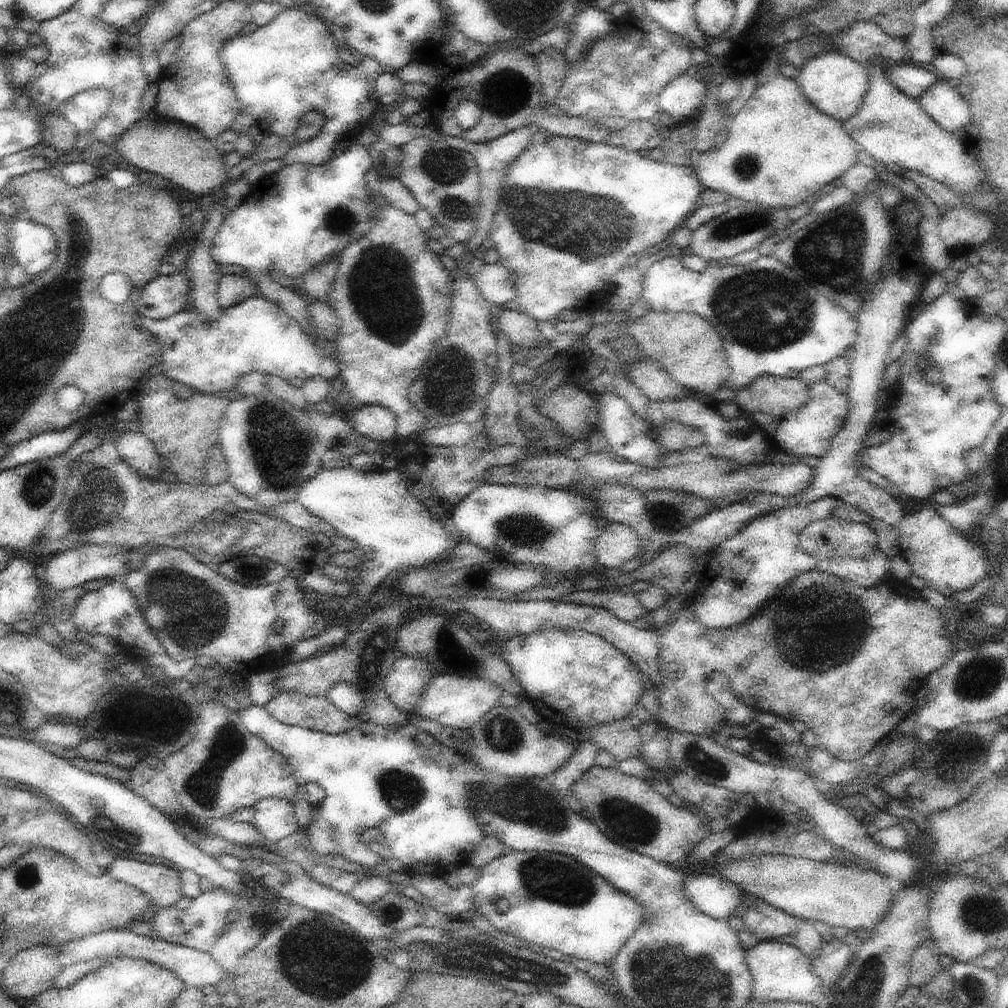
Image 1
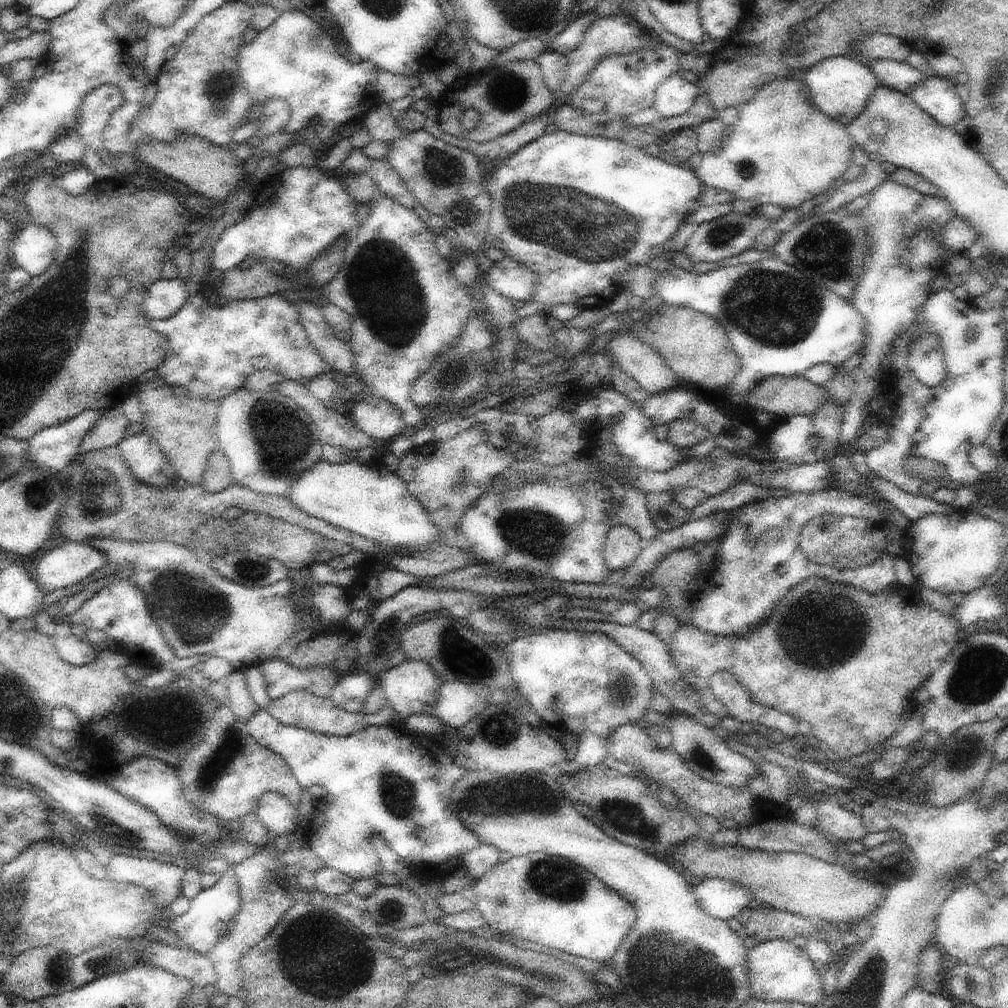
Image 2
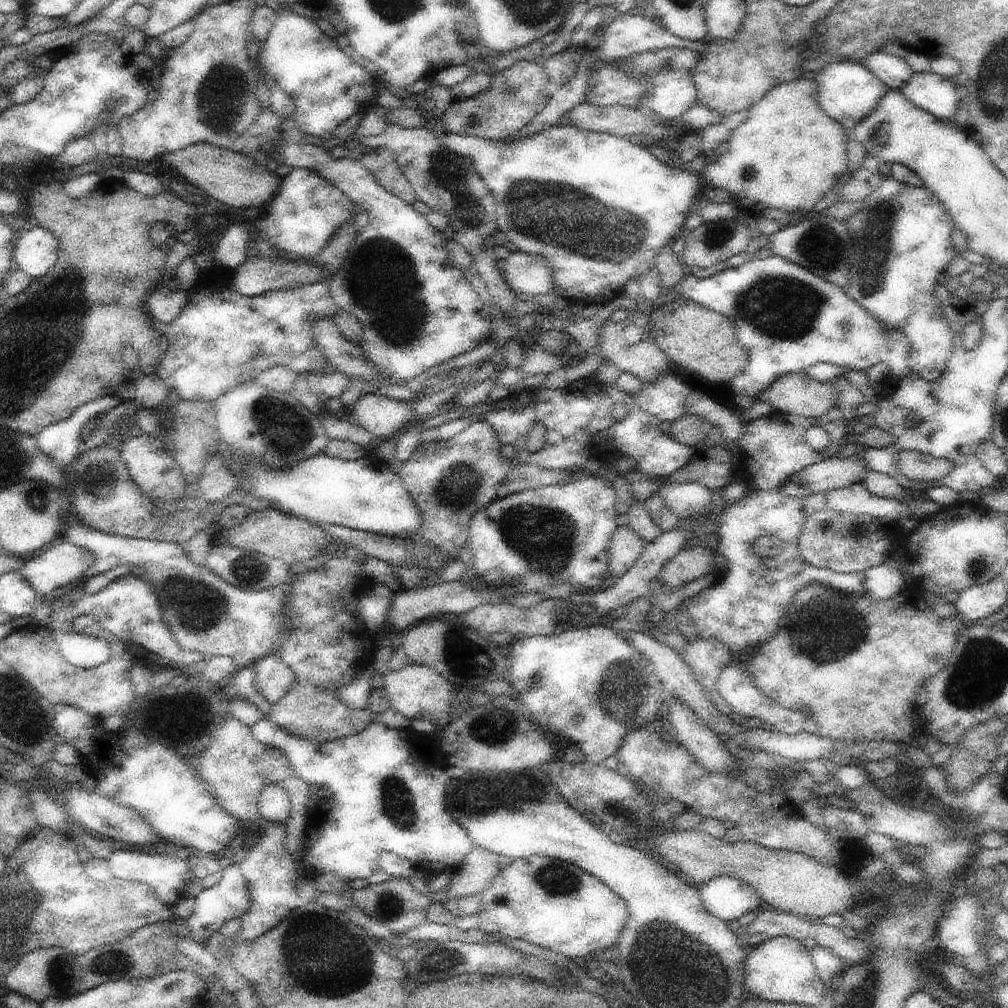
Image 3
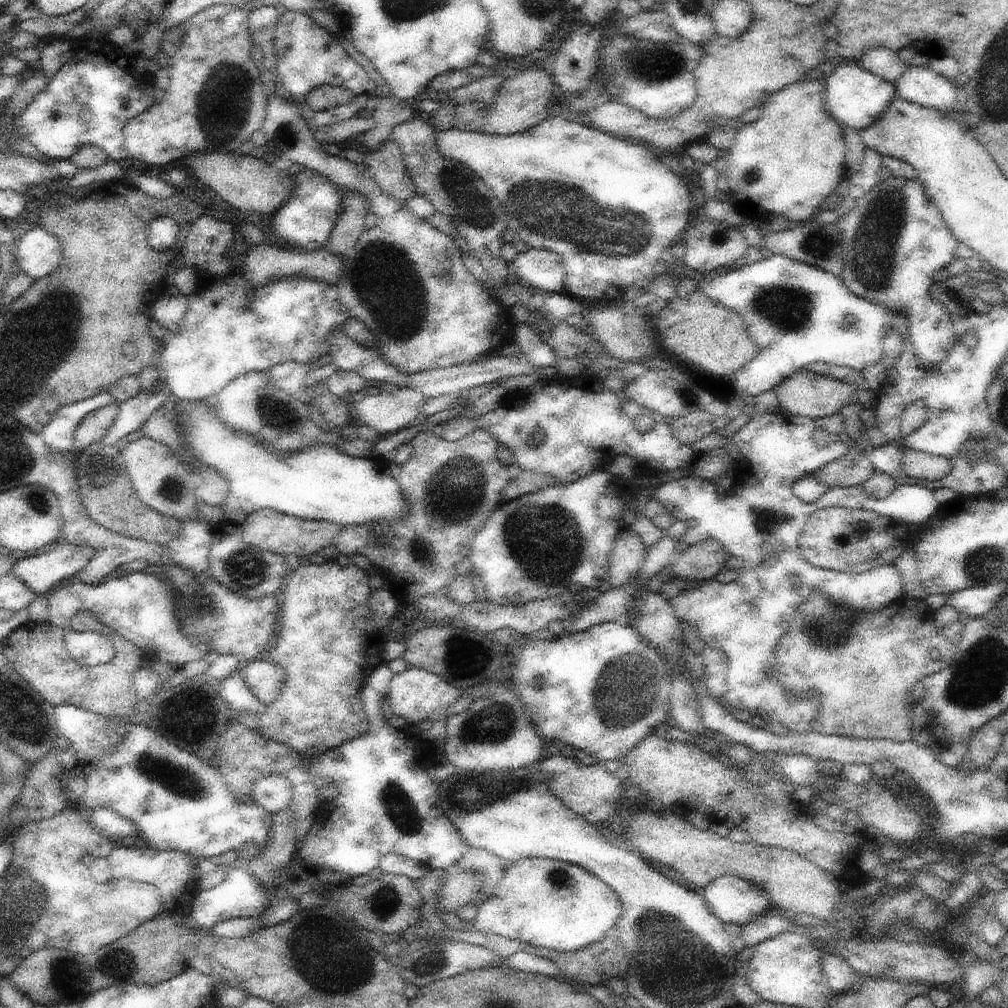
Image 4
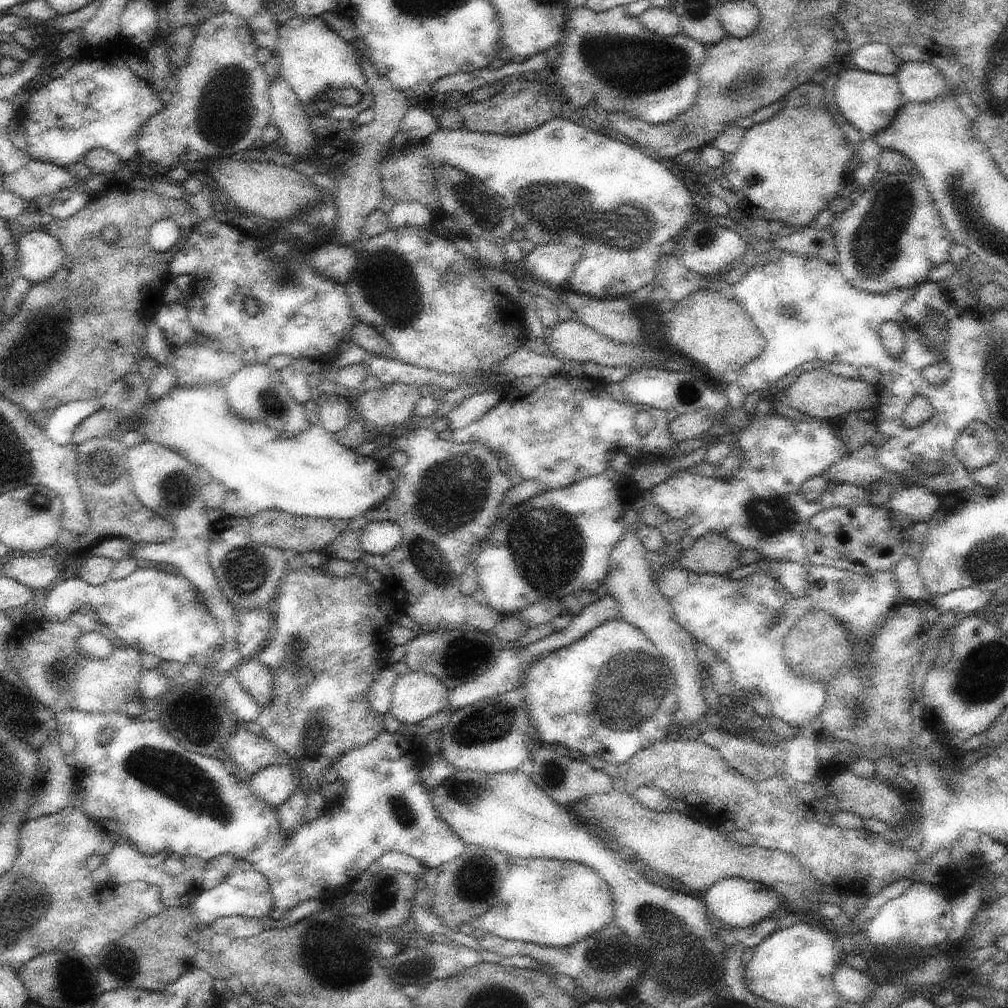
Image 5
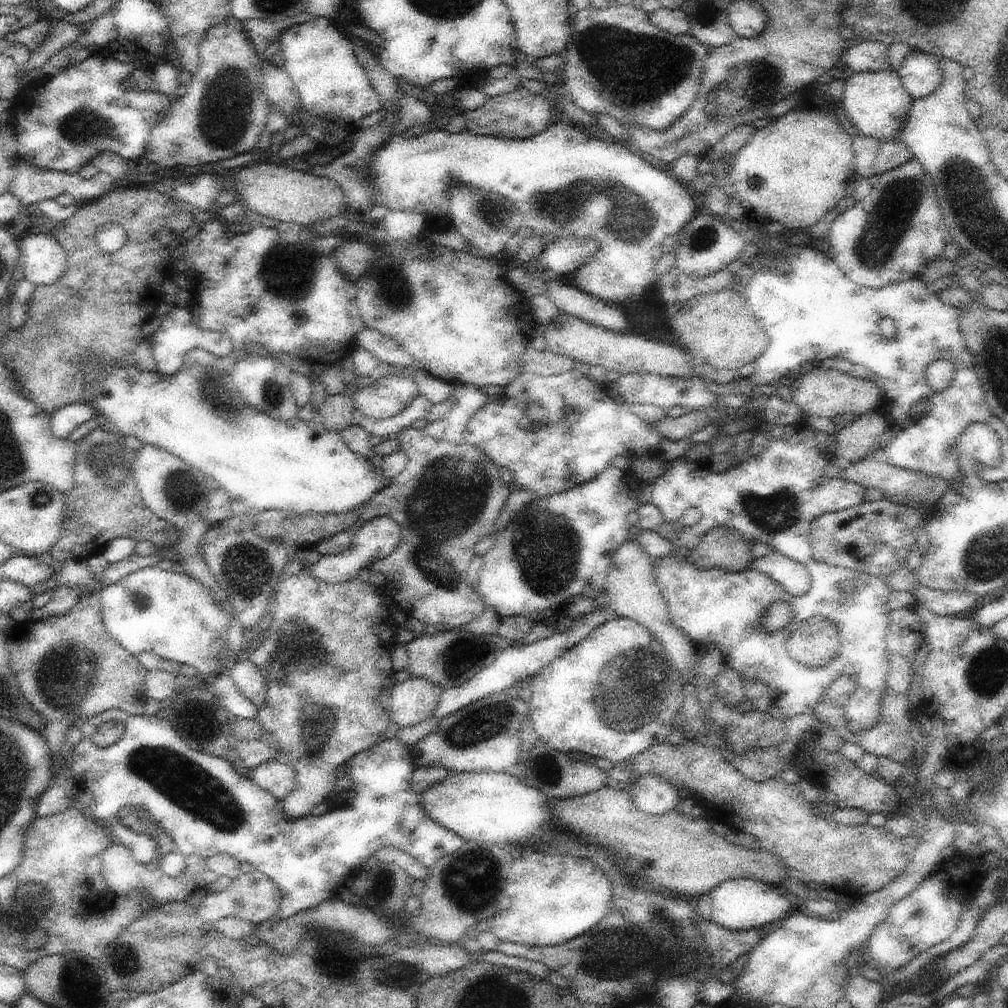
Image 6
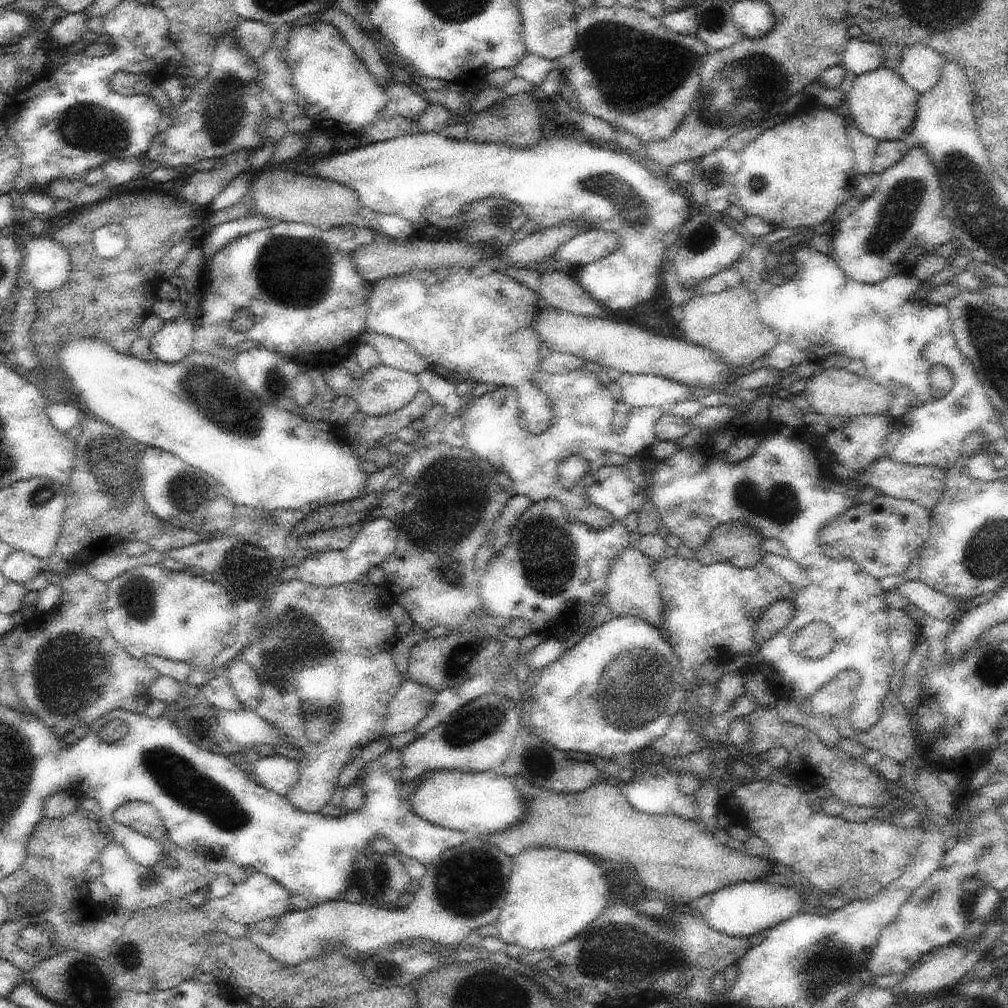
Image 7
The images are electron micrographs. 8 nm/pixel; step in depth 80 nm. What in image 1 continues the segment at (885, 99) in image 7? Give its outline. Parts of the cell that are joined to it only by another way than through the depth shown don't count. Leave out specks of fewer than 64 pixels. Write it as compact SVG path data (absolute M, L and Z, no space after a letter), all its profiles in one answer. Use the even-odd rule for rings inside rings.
M836 50L823 52L821 55L816 55L809 61L803 64L800 68L800 76L796 78L799 85L802 87L803 93L808 97L808 100L817 106L824 114L837 118L840 122L847 121L852 118L861 108L869 89L870 73L869 70L857 60L842 54Z

